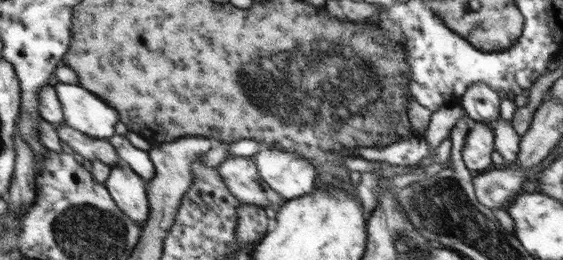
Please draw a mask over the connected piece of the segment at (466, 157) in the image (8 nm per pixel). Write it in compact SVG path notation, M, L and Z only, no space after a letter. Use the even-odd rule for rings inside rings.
M477 122L469 129L462 147L462 159L465 166L473 173L479 174L493 167L490 155L495 150L495 133L488 125Z

